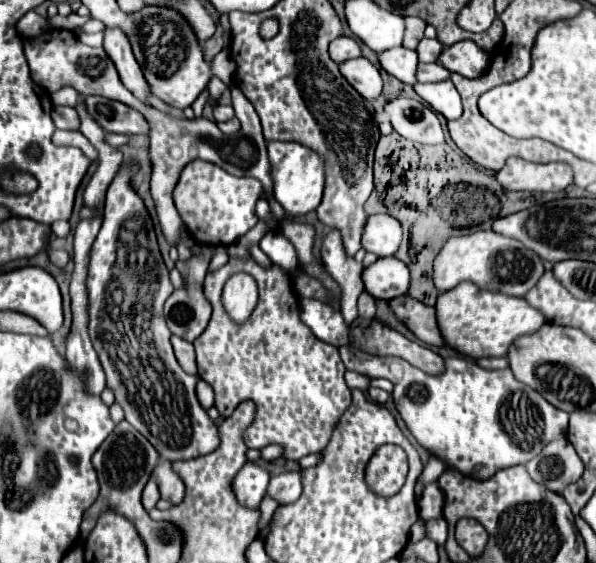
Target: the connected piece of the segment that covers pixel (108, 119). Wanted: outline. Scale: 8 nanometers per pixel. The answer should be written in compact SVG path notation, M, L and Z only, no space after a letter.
M86 96L86 100L88 100L88 110L92 110L92 114L96 114L96 120L108 132L144 134L148 130L146 118L138 110L134 110L118 100L108 100L102 96Z

